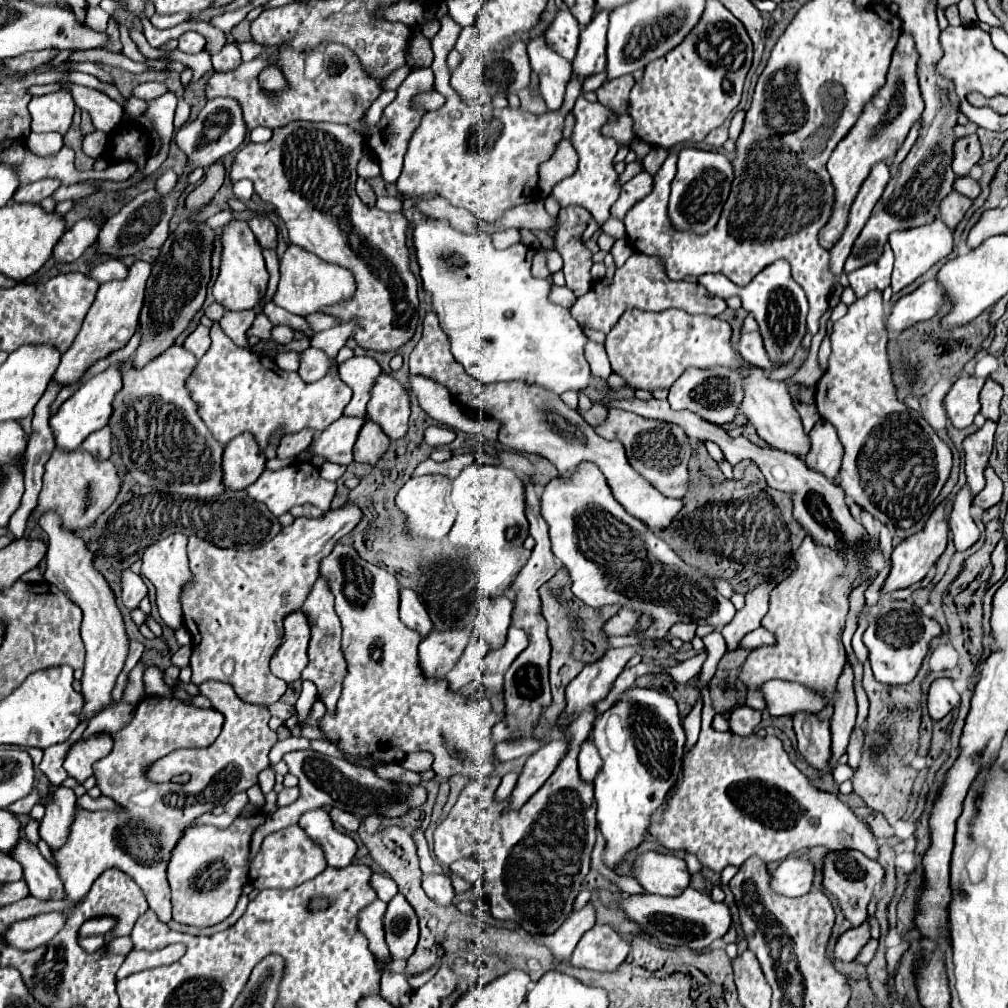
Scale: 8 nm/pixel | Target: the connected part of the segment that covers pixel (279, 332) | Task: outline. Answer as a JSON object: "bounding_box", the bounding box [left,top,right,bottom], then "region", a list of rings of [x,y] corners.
{"bounding_box":[272,325,294,345],"region":[[[278,325],[278,327],[274,327],[272,337],[274,337],[276,343],[286,345],[286,343],[290,343],[290,341],[294,339],[294,329],[290,329],[290,327],[280,327],[280,325]]]}

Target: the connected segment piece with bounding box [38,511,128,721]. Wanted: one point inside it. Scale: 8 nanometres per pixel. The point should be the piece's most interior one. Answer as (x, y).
(70, 567)

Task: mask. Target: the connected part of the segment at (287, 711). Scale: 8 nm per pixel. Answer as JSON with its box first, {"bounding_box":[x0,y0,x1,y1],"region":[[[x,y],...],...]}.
{"bounding_box":[268,701,296,721],"region":[[[276,701],[276,703],[270,705],[268,709],[270,709],[270,713],[272,713],[274,717],[278,717],[278,719],[282,719],[282,721],[286,721],[288,717],[292,717],[292,715],[296,713],[296,709],[294,709],[292,705],[284,703],[284,701]]]}

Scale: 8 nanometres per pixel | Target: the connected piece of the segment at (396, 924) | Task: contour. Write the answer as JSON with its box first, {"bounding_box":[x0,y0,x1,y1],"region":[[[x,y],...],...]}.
{"bounding_box":[384,893,418,959],"region":[[[398,893],[384,913],[384,937],[392,959],[408,959],[418,943],[418,917],[402,893]]]}

